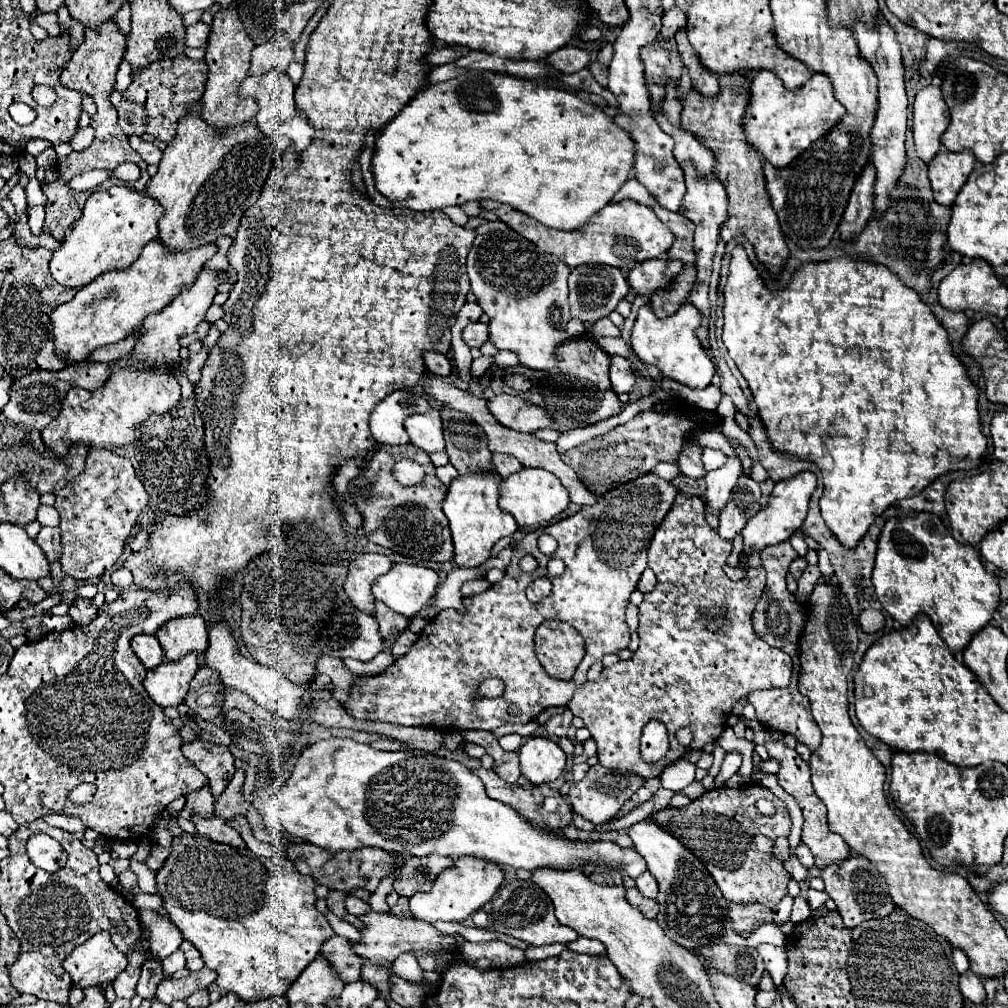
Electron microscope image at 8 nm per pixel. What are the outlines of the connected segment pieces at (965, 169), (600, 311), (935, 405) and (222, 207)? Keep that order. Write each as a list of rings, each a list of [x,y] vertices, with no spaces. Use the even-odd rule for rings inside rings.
[[[941,150],[929,162],[929,180],[937,204],[951,206],[955,202],[955,196],[959,194],[961,186],[973,172],[973,166],[975,166],[975,156],[969,150],[963,152]]]
[[[585,264],[585,266],[571,268],[569,304],[571,304],[571,316],[573,318],[579,318],[583,322],[597,322],[601,318],[607,318],[627,294],[629,294],[629,284],[623,278],[623,274],[613,266]]]
[[[737,246],[731,256],[723,314],[725,314],[725,324],[723,324],[721,340],[749,384],[753,402],[757,404],[757,410],[759,410],[759,418],[761,422],[765,422],[771,448],[779,454],[787,454],[789,458],[809,460],[819,466],[823,474],[823,496],[819,500],[821,518],[825,520],[827,528],[837,536],[837,540],[845,544],[845,548],[855,548],[859,540],[865,536],[865,532],[869,530],[869,526],[875,522],[875,518],[881,516],[881,512],[885,512],[893,502],[919,494],[935,478],[947,472],[973,470],[987,456],[987,438],[983,436],[981,424],[979,424],[975,384],[967,378],[965,366],[955,358],[945,328],[931,314],[931,310],[919,300],[919,294],[903,286],[901,280],[889,268],[869,264],[869,262],[859,262],[849,256],[841,256],[837,260],[829,260],[821,264],[803,264],[795,272],[791,286],[779,292],[777,296],[771,296],[767,294],[767,288],[763,286],[763,280],[757,274],[757,270],[751,266],[745,250]]]
[[[197,102],[191,112],[179,120],[177,136],[163,150],[159,170],[145,190],[163,208],[163,216],[157,220],[159,240],[163,240],[171,252],[179,252],[211,244],[219,236],[235,234],[241,216],[259,198],[271,164],[271,142],[253,122],[243,128],[231,128],[219,136],[199,118]],[[233,174],[241,174],[241,180],[233,180]]]

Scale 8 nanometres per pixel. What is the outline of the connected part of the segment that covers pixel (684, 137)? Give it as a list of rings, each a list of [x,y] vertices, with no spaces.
[[[657,114],[655,120],[657,120],[657,124],[661,126],[661,130],[665,134],[673,136],[673,140],[675,140],[673,154],[675,154],[677,162],[681,164],[683,172],[685,172],[687,194],[681,200],[681,214],[695,224],[695,252],[697,252],[697,280],[695,280],[693,292],[689,294],[689,302],[701,312],[703,320],[701,320],[701,326],[697,328],[697,338],[699,338],[701,346],[705,348],[705,352],[709,354],[709,358],[713,358],[713,354],[709,350],[709,338],[707,338],[707,324],[709,324],[709,298],[707,298],[707,290],[709,290],[711,262],[713,262],[713,254],[715,254],[715,248],[717,248],[717,242],[719,242],[719,228],[727,220],[727,194],[725,194],[723,184],[713,174],[713,152],[709,152],[691,132],[679,130],[679,128],[671,126],[663,114]]]

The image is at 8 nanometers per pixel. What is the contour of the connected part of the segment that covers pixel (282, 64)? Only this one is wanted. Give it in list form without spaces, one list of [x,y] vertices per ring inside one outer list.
[[[277,34],[263,46],[253,48],[253,60],[249,68],[249,76],[259,76],[271,70],[287,72],[289,62],[293,60],[293,42],[285,38],[285,34]]]

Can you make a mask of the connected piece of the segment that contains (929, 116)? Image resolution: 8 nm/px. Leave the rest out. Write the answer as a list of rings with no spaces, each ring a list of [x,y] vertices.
[[[927,86],[917,92],[913,102],[913,140],[917,156],[929,162],[941,146],[941,134],[947,130],[949,110],[939,86]]]

